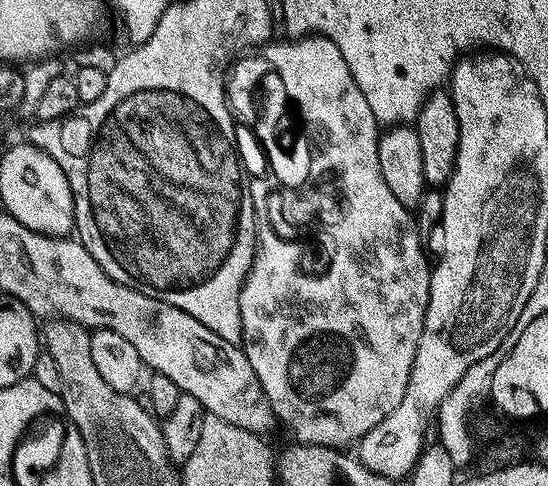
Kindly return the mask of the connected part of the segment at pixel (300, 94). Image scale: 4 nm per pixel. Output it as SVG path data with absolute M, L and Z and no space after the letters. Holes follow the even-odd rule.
M311 34L311 35L309 35L309 36L307 36L307 37L305 37L305 38L296 38L296 39L293 39L293 40L285 40L285 41L286 41L286 42L277 42L277 40L272 40L272 41L270 41L270 42L268 42L268 43L265 43L265 44L263 44L263 45L261 45L261 46L259 46L259 47L257 47L257 48L256 48L256 49L255 49L255 51L256 51L256 53L258 53L258 58L254 58L254 60L246 60L246 59L244 59L244 58L243 58L243 57L241 57L241 58L240 58L240 59L239 59L239 60L238 60L238 61L237 61L237 62L236 62L236 63L235 63L235 64L234 64L234 65L233 65L233 68L232 68L232 74L233 74L233 70L234 70L234 90L233 90L233 86L232 86L232 104L244 104L244 108L246 108L246 106L248 106L248 94L250 94L250 88L252 88L252 84L256 84L256 82L258 82L258 81L260 81L260 78L262 78L262 76L268 76L268 78L270 78L270 82L266 82L266 84L268 84L268 88L270 88L270 96L274 96L274 98L286 98L286 94L290 94L290 98L291 98L291 101L290 101L290 107L291 107L291 108L296 108L296 107L297 107L297 106L298 106L298 107L299 107L299 108L300 108L300 119L301 119L301 120L303 120L303 122L304 122L304 123L306 123L306 125L307 125L307 127L309 127L309 129L310 129L310 130L307 130L307 131L306 131L306 132L304 132L304 133L294 133L294 134L293 134L293 135L294 135L294 136L295 136L295 137L296 137L296 138L298 138L298 139L302 139L302 142L303 142L303 147L302 147L302 155L301 155L301 163L300 163L300 164L301 164L301 165L303 165L303 166L304 166L304 167L305 167L305 168L306 168L306 169L308 169L308 170L309 170L309 171L312 171L312 172L313 172L313 173L314 173L314 171L316 171L316 172L318 172L318 171L320 171L320 172L324 172L324 171L328 171L328 172L330 172L330 171L332 171L332 170L333 170L333 168L334 168L334 170L335 170L335 172L336 172L336 173L338 173L338 181L336 181L336 187L337 187L337 189L338 189L338 190L339 190L339 191L340 191L340 192L344 192L344 196L345 196L345 198L346 198L346 209L345 209L345 217L344 217L344 218L342 218L342 222L339 222L339 225L338 225L338 229L336 229L336 230L335 230L335 232L334 232L334 247L336 247L336 249L335 249L335 250L334 250L334 258L333 258L333 260L331 260L331 261L330 261L330 262L327 262L327 263L325 263L325 265L323 265L323 266L322 266L322 267L321 267L321 268L318 268L318 269L316 269L316 270L318 270L318 271L316 271L316 272L315 272L315 274L309 274L309 272L308 272L308 271L309 271L309 269L307 269L307 267L306 267L306 266L301 266L301 265L300 265L300 264L296 264L296 256L295 256L295 255L294 255L294 250L290 250L290 246L282 246L282 242L274 242L274 237L272 237L272 236L270 236L270 237L265 237L265 238L264 238L264 240L263 240L263 241L262 241L262 250L258 250L258 262L253 262L253 263L252 263L252 264L251 264L251 265L250 265L250 267L249 267L249 270L248 270L248 271L247 271L247 273L246 273L246 278L245 278L245 279L243 279L243 281L242 281L242 284L241 284L241 287L240 287L240 289L239 289L239 291L238 291L238 308L239 308L239 310L240 310L240 320L241 320L241 321L242 321L242 337L241 337L241 339L240 339L240 345L241 345L241 347L242 347L242 350L243 350L243 351L244 351L244 352L245 352L245 354L246 354L246 356L247 356L247 358L248 358L248 364L250 364L250 365L251 365L251 366L252 366L252 372L254 372L254 373L255 373L255 374L256 374L256 376L257 376L257 377L258 377L258 380L259 380L259 382L260 382L260 388L261 388L261 389L262 389L262 392L263 392L263 394L264 394L264 396L265 396L265 397L266 397L266 399L268 399L268 401L269 401L269 402L270 402L270 406L271 406L271 408L273 408L273 410L274 410L274 417L275 417L275 419L277 419L277 421L278 421L278 422L279 422L279 423L281 423L281 425L282 425L282 422L283 422L283 424L284 424L284 425L286 425L286 426L287 426L287 428L288 428L288 429L290 429L290 434L291 434L291 436L292 436L292 437L294 437L294 438L291 438L291 439L293 439L293 441L294 441L294 442L295 442L295 443L298 443L298 444L305 444L305 445L307 445L307 446L332 446L332 447L335 447L335 448L346 448L346 447L349 447L349 446L346 446L346 445L348 445L348 444L349 444L349 442L350 442L350 445L351 445L351 444L354 444L354 443L357 443L357 441L358 441L358 439L359 439L359 438L363 438L363 437L364 437L364 436L365 436L365 435L366 435L366 433L367 433L367 432L369 432L369 430L370 430L370 429L371 429L371 428L373 428L373 427L374 427L374 426L375 426L375 425L376 425L376 424L380 424L380 420L381 420L381 419L382 419L382 417L384 417L384 415L386 415L386 414L387 414L387 413L388 413L388 412L392 412L392 408L396 408L396 404L400 404L400 400L401 400L401 399L402 399L402 397L403 397L403 396L404 396L404 392L405 392L405 391L406 391L406 388L407 388L407 386L408 386L408 380L409 380L409 379L410 379L410 368L411 368L411 364L412 364L412 360L413 360L413 359L414 359L414 352L413 352L413 349L411 349L411 347L410 347L410 346L409 346L409 345L408 345L408 343L409 343L409 342L410 342L410 341L411 341L411 339L413 339L413 338L414 338L414 337L415 337L415 335L417 335L417 333L418 333L418 331L419 331L419 329L420 329L420 323L421 323L421 321L422 321L422 319L423 319L423 318L425 318L425 317L426 317L426 305L427 305L427 304L428 304L428 296L429 296L429 295L430 295L430 271L431 271L431 267L430 267L430 266L429 266L429 265L428 265L428 258L427 258L427 255L426 255L426 254L425 254L425 253L424 253L424 246L423 246L423 243L422 243L422 246L421 246L421 244L420 244L420 243L418 243L418 234L417 234L417 232L416 232L416 231L414 231L414 222L413 222L413 220L412 220L412 219L410 219L410 214L411 214L411 211L410 211L410 210L409 210L409 209L407 209L407 207L405 207L405 206L403 206L403 205L402 205L402 202L401 202L401 201L400 201L400 200L396 200L396 196L395 196L395 195L394 195L394 193L393 193L393 192L391 192L391 190L390 190L390 189L389 189L389 188L388 188L388 184L384 184L384 176L383 176L383 175L382 175L382 173L381 173L381 172L380 172L380 164L379 164L379 163L378 163L378 136L379 136L379 133L380 133L380 126L379 126L379 123L378 123L378 122L377 122L377 121L376 121L376 119L375 119L375 117L374 117L374 113L373 113L373 112L372 112L372 108L368 108L368 100L367 100L367 99L366 99L366 97L365 97L365 96L364 96L364 92L363 92L363 91L362 91L362 89L360 89L360 87L359 87L359 86L358 86L358 85L357 85L357 84L356 84L356 80L355 80L355 79L354 79L354 77L353 77L353 76L352 76L352 72L351 72L351 71L350 71L350 69L349 69L349 68L348 68L348 64L347 64L347 63L346 63L346 61L345 61L345 60L344 60L344 56L340 56L340 48L336 48L336 44L332 44L332 40L328 40L328 39L327 39L327 38L325 38L325 37L324 37L324 36L323 36L323 34ZM319 144L320 144L320 146L321 146L321 148L322 148L322 149L323 149L323 150L324 150L324 152L323 152L323 154L322 154L322 153L320 153L320 152L318 152L318 153L316 153L316 154L315 154L315 156L314 156L314 158L313 158L313 154L314 154L314 152L315 152L315 150L316 150L316 148L317 148L317 147L318 147L318 146L319 146Z

